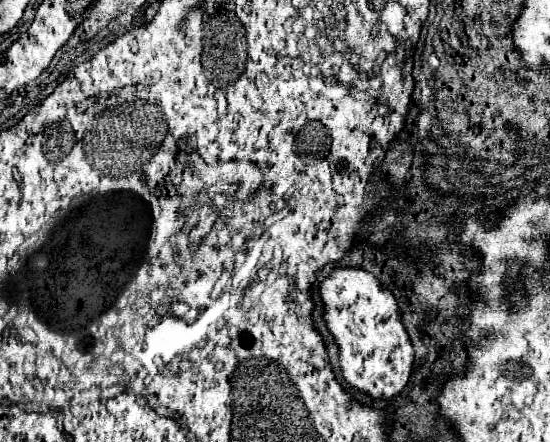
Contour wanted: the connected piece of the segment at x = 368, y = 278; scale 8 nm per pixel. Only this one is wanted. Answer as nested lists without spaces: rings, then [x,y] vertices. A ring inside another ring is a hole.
[[[337,268],[331,272],[331,276],[325,282],[321,282],[319,298],[325,304],[325,318],[339,348],[341,374],[349,382],[349,386],[367,392],[375,400],[397,396],[411,378],[413,346],[401,324],[401,316],[397,312],[397,302],[393,294],[387,288],[383,288],[373,274],[361,268]]]

